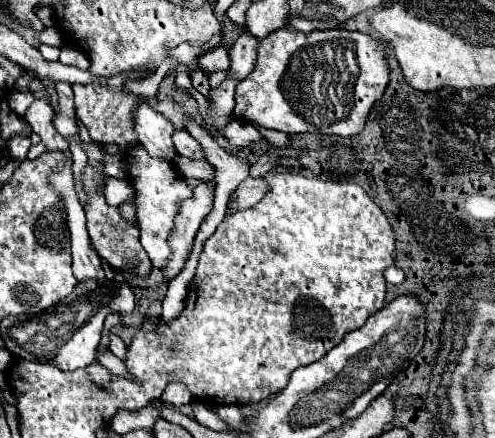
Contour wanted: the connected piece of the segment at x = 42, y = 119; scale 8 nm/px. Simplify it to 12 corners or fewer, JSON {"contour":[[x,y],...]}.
{"contour":[[38,97],[26,111],[32,131],[48,151],[60,149],[70,157],[68,141],[56,133],[56,117],[48,99]]}

